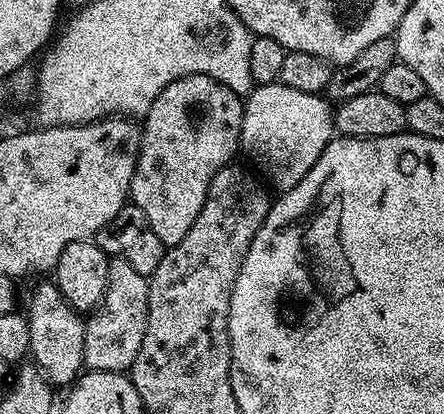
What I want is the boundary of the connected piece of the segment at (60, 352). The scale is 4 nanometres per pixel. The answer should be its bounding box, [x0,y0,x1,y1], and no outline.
[26,281,85,388]

